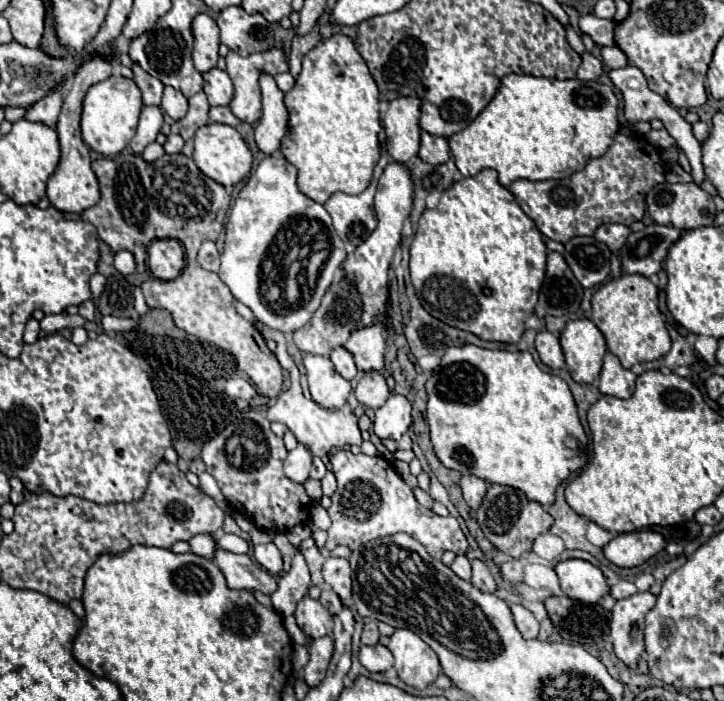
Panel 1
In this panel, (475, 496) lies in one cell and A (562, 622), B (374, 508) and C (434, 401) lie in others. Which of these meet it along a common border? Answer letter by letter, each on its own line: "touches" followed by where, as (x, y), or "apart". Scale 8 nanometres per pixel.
A: apart
B: apart
C: touches (477, 476)

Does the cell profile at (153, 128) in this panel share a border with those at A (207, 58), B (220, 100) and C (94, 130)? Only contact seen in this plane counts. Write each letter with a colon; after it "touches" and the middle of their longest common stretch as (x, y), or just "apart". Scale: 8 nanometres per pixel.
A: apart
B: apart
C: touches (136, 126)

